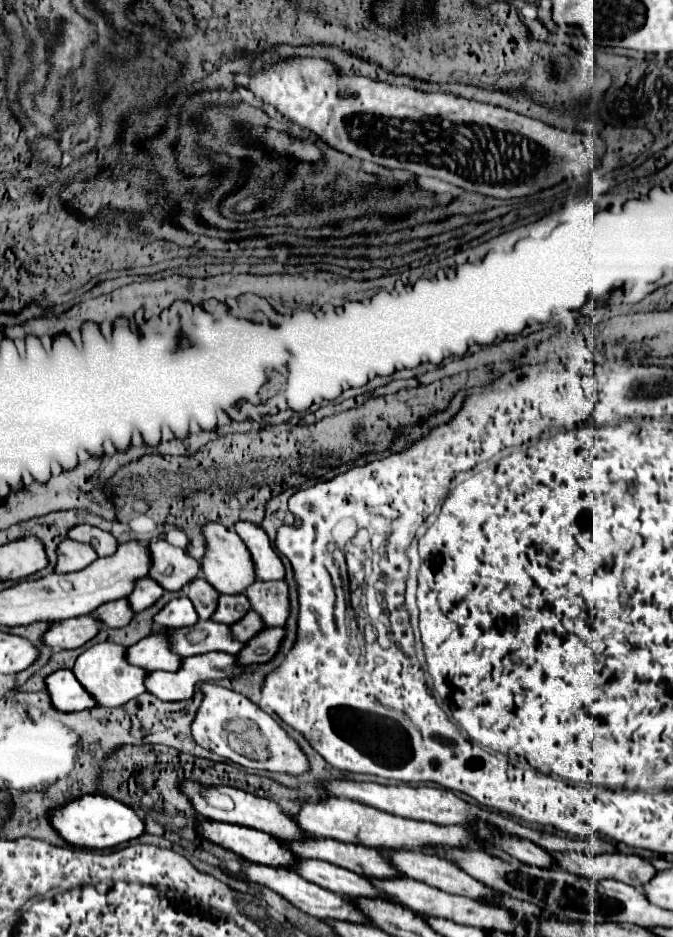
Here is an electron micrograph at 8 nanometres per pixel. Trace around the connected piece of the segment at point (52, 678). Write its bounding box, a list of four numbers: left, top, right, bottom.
[46,670,96,712]

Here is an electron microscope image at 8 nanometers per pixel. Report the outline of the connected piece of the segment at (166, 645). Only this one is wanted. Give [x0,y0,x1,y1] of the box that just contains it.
[128,630,182,672]

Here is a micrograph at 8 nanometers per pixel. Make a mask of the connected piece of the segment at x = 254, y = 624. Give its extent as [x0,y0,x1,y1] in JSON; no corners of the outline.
[232,610,266,642]

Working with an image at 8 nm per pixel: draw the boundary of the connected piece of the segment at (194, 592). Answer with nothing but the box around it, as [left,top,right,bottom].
[188,578,218,620]

